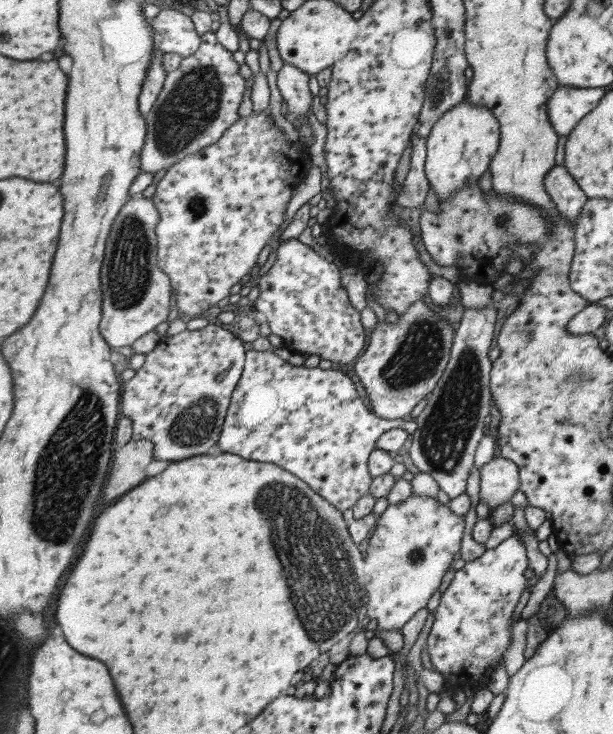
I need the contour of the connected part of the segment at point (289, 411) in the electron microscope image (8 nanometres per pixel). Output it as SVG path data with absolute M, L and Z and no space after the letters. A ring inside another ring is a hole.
M270 350L245 352L244 368L229 402L218 446L223 453L236 454L256 462L272 463L290 471L323 496L334 508L344 512L369 492L371 482L367 462L376 441L391 428L400 427L408 434L417 429L414 421L402 418L388 420L370 411L356 391L356 386L343 371L320 367L295 366Z

